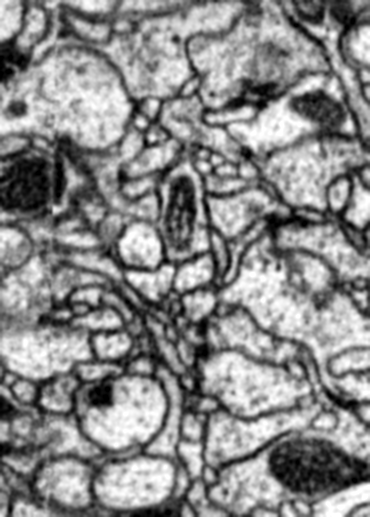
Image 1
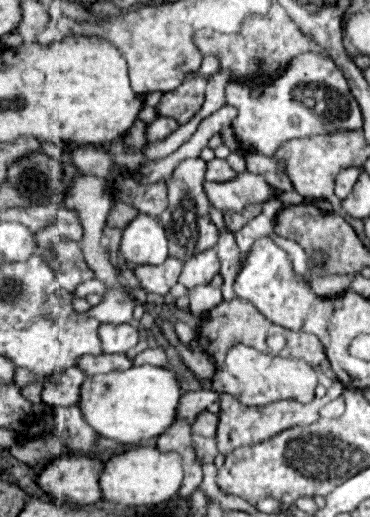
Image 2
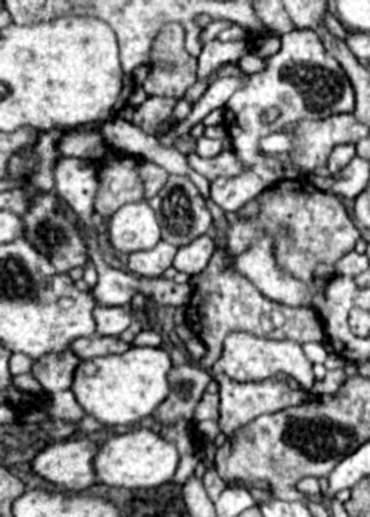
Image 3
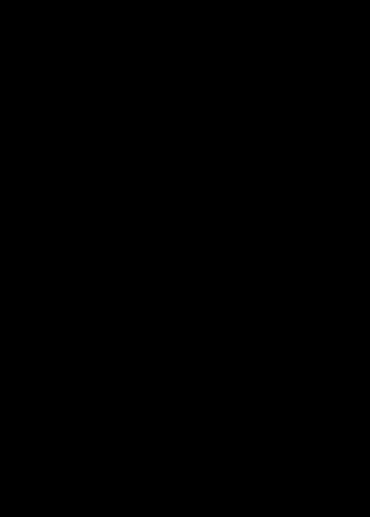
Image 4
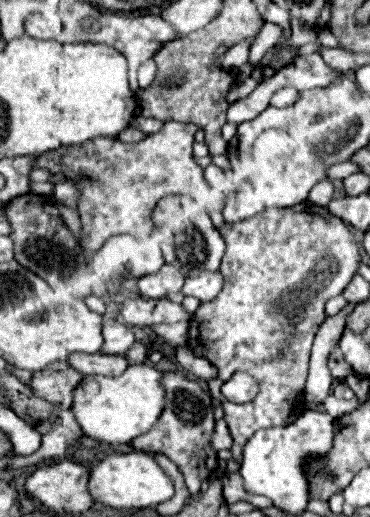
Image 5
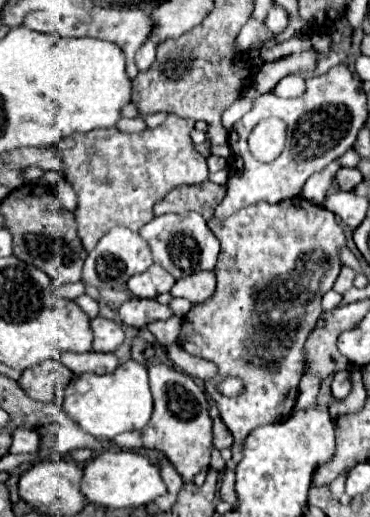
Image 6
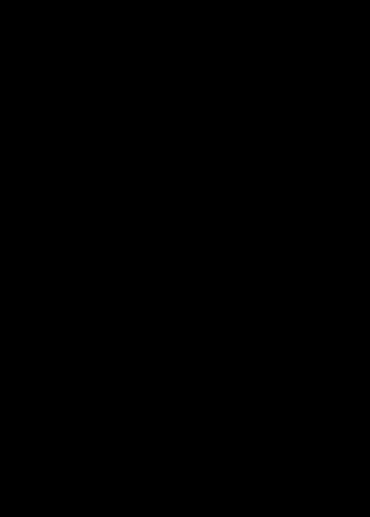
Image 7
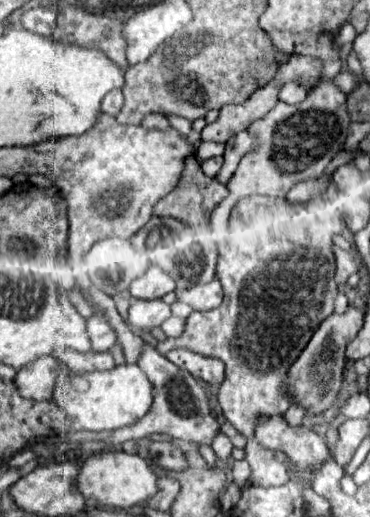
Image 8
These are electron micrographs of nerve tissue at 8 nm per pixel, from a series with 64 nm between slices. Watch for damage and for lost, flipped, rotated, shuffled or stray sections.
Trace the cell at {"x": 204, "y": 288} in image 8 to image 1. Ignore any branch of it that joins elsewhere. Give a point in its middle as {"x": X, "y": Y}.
{"x": 199, "y": 272}

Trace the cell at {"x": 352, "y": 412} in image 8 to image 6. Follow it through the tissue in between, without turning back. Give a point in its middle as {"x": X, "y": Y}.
{"x": 351, "y": 404}

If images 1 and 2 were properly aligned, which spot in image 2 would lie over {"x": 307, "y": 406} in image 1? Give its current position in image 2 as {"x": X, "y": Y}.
{"x": 317, "y": 395}

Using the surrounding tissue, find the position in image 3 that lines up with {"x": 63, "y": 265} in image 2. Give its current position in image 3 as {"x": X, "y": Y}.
{"x": 58, "y": 249}

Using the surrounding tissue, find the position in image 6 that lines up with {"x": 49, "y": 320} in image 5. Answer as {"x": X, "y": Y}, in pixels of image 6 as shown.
{"x": 43, "y": 320}

